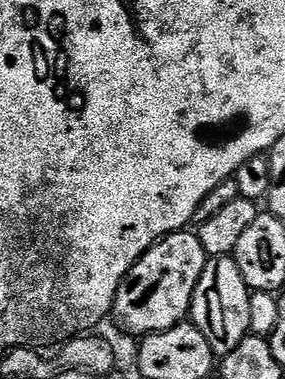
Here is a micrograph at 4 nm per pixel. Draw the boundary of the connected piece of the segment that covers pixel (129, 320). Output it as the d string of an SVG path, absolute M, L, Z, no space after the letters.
M185 229L165 235L128 271L116 294L112 315L135 337L152 335L185 322L192 310L194 289L202 277L209 256L202 249L199 234Z

